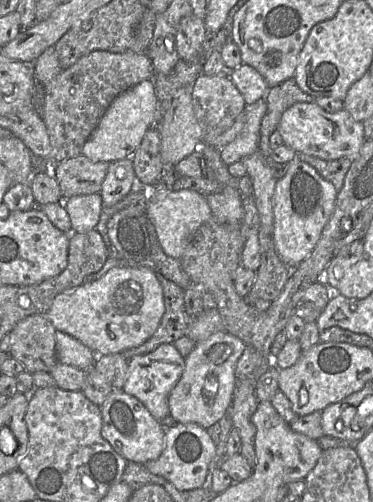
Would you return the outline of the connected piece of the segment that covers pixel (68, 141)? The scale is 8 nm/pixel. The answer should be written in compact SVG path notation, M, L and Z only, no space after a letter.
M95 50L63 69L45 91L43 120L51 144L50 159L58 163L81 155L85 142L113 100L141 81L153 79L153 75L153 67L146 53L105 50Z

